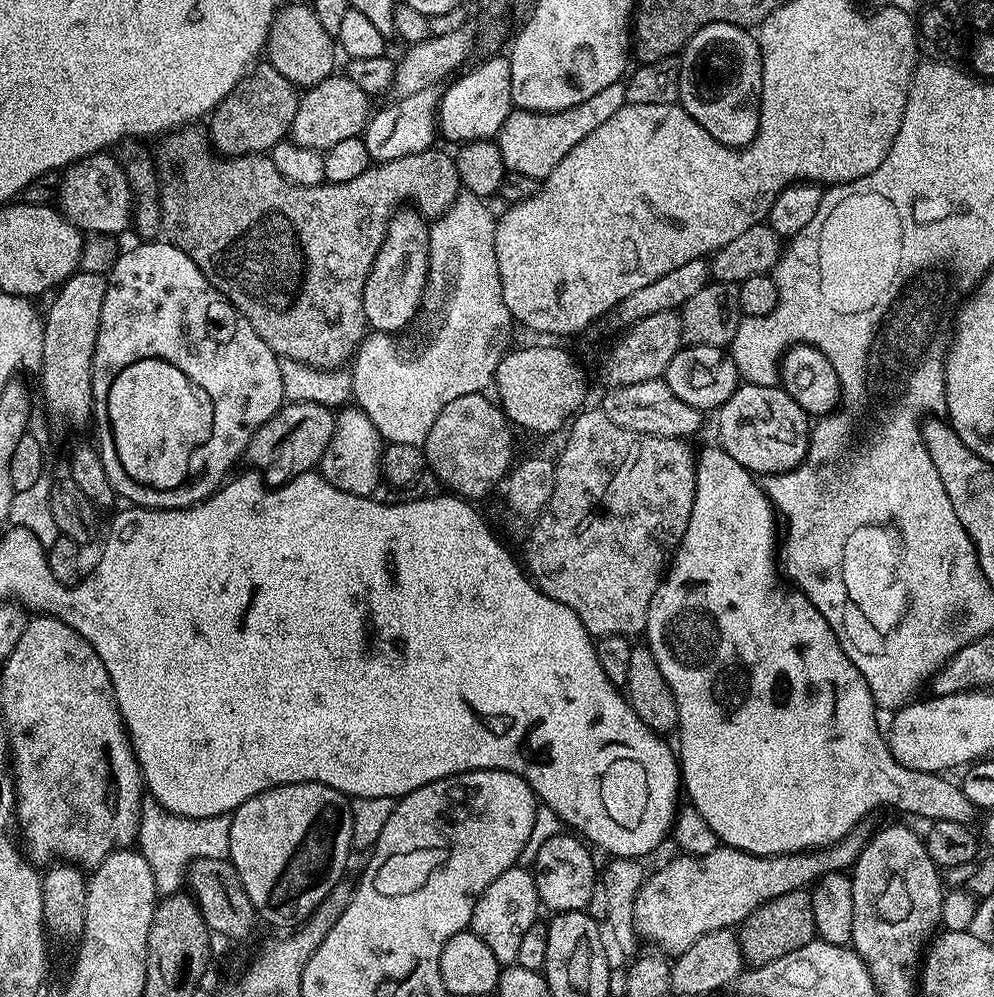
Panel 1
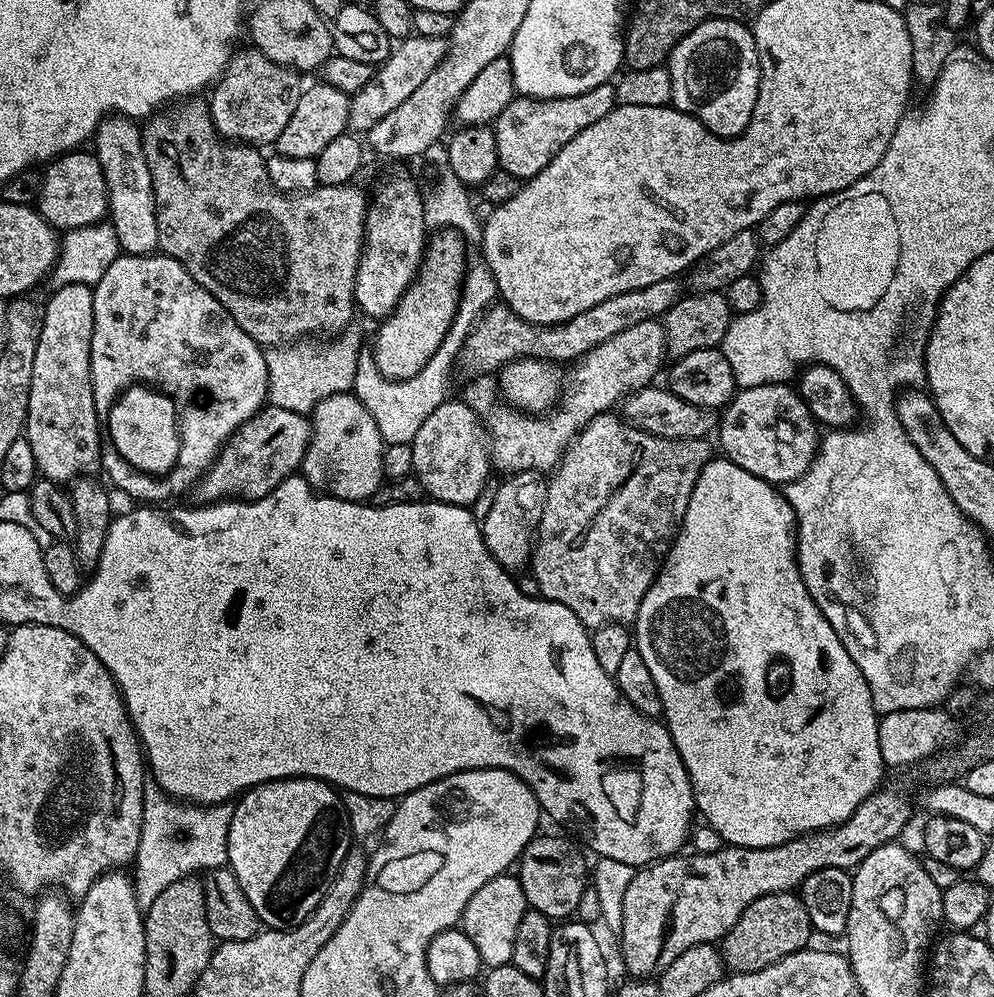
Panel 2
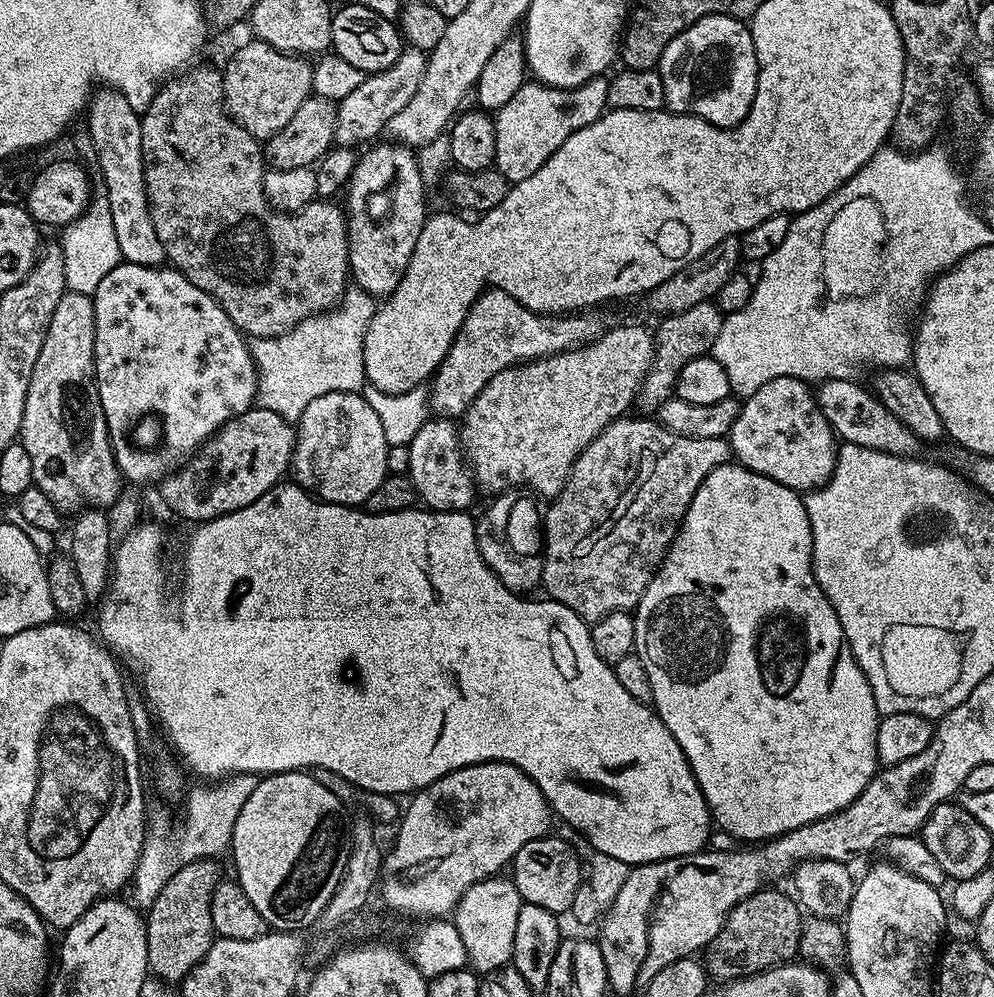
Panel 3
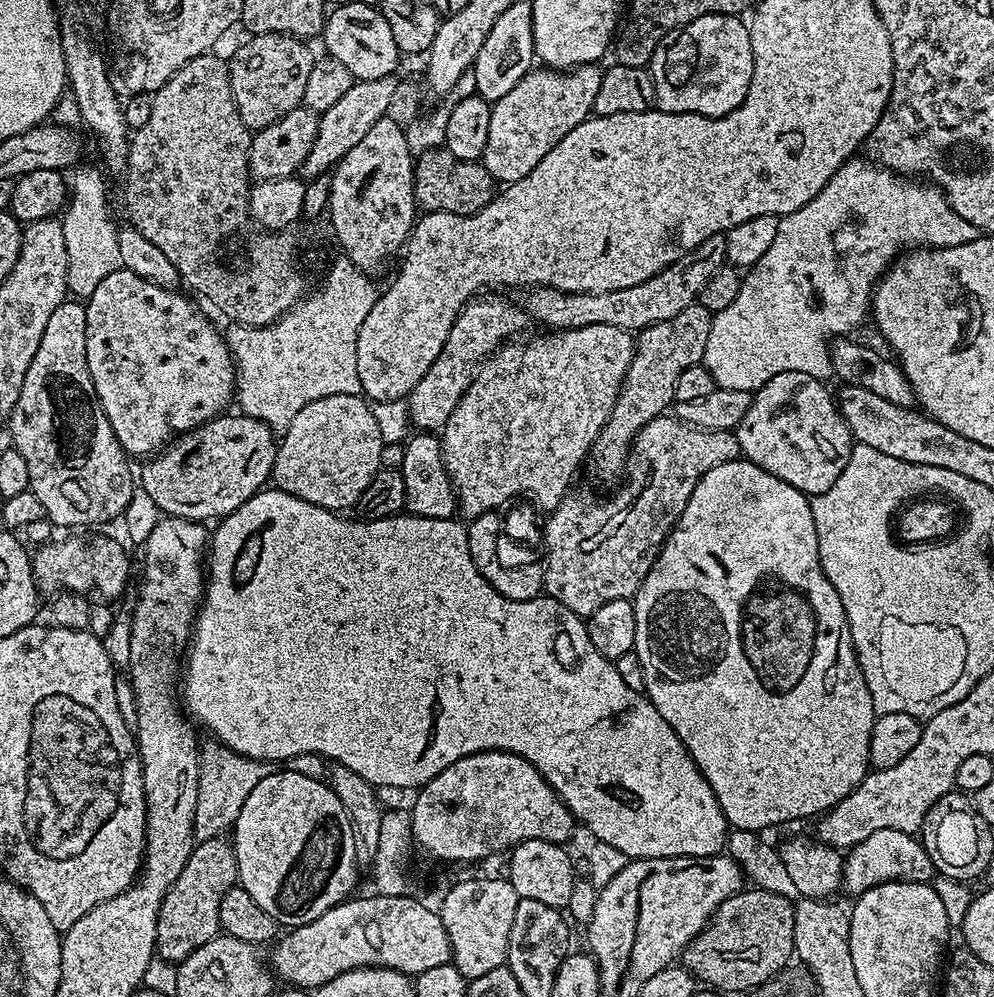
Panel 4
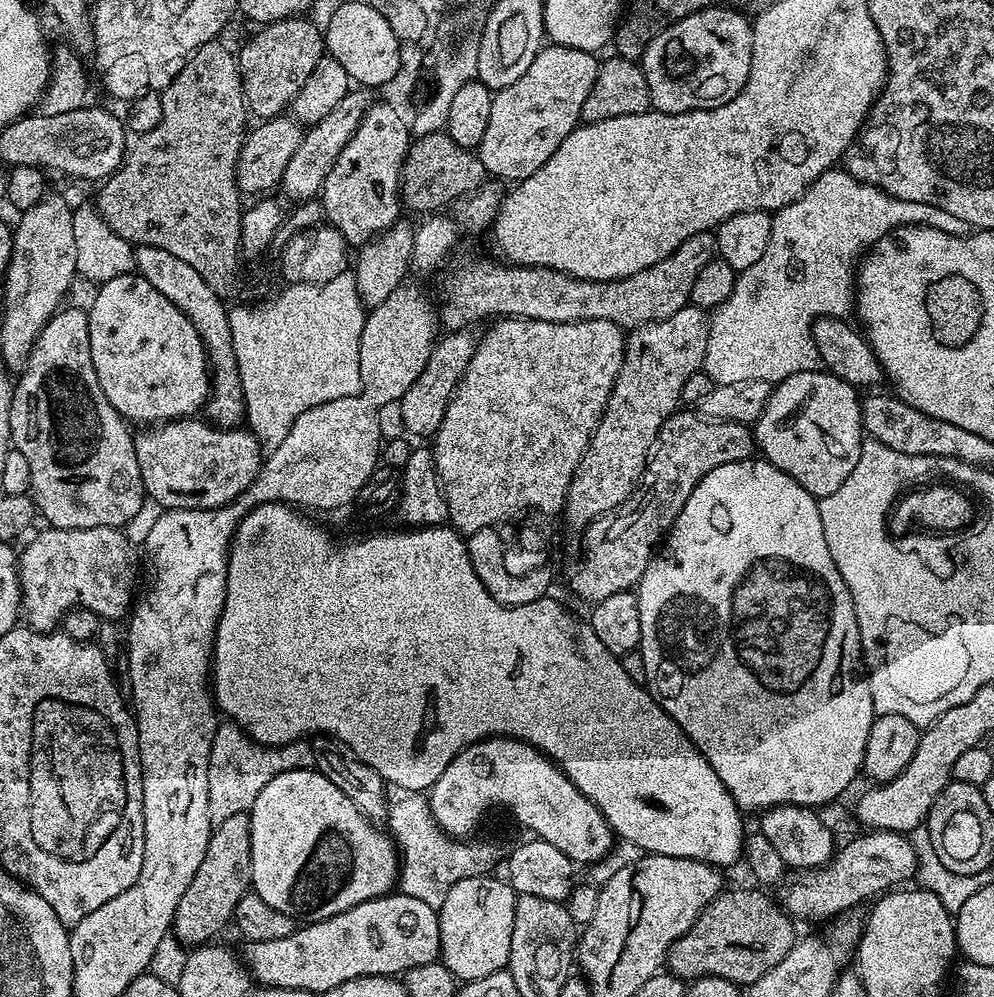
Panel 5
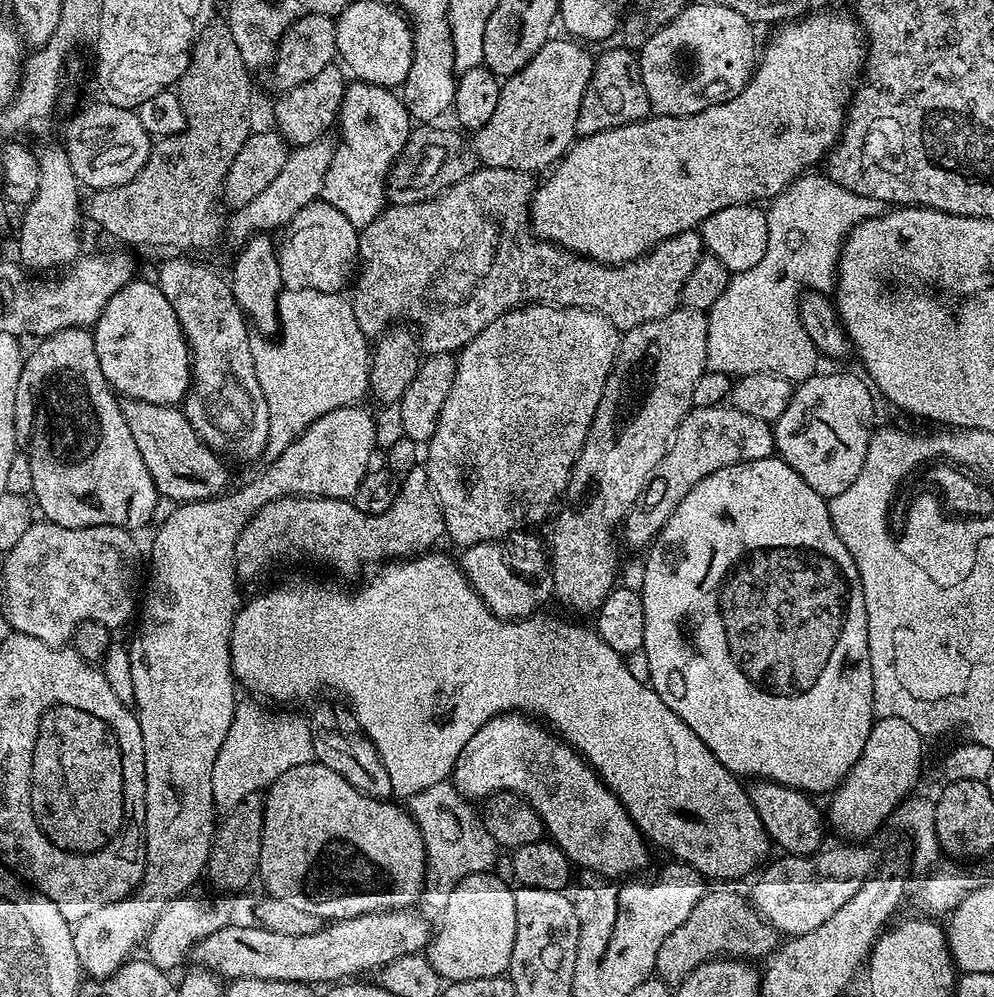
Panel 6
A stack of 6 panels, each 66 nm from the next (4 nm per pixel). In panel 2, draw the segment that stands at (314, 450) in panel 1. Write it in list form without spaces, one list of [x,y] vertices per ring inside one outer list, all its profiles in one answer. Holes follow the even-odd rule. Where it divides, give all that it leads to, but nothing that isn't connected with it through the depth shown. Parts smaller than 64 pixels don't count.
[[[271,406],[261,408],[228,439],[211,468],[201,476],[194,489],[195,503],[207,506],[240,497],[260,500],[287,476],[301,471],[311,437],[312,422],[305,413]]]

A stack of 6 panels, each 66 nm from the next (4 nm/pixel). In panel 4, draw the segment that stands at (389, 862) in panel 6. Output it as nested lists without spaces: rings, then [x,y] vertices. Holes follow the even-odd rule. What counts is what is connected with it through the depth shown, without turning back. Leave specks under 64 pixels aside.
[[[272,770],[268,777],[262,779],[258,786],[251,791],[245,805],[242,806],[242,812],[238,815],[234,827],[234,846],[237,850],[237,860],[239,862],[240,875],[238,877],[239,887],[246,890],[246,894],[250,894],[250,898],[254,898],[254,902],[258,902],[258,906],[262,906],[262,910],[266,910],[266,914],[270,914],[270,918],[276,920],[277,925],[283,926],[285,929],[291,930],[301,928],[303,924],[314,922],[322,914],[326,914],[326,910],[330,910],[334,906],[343,904],[357,891],[356,888],[356,872],[352,869],[352,844],[354,848],[354,833],[352,830],[352,819],[348,816],[346,806],[342,806],[342,802],[338,798],[338,794],[327,783],[315,781],[308,778],[304,774],[289,772],[287,770]]]

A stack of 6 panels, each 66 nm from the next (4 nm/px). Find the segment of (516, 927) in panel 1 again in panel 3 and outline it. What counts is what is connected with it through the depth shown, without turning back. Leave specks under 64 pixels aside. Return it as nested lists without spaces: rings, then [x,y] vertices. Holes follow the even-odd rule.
[[[489,878],[472,884],[462,894],[454,909],[454,923],[466,946],[468,964],[477,973],[487,974],[511,965],[514,950],[514,929],[518,926],[521,898],[511,879]]]

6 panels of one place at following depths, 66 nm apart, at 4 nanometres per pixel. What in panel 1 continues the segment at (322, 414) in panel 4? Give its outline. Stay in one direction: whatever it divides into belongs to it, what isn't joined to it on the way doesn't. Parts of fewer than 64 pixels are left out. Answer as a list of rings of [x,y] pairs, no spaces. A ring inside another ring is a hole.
[[[344,406],[335,413],[332,437],[320,458],[318,465],[319,475],[324,477],[330,486],[355,496],[371,497],[376,483],[381,483],[380,454],[382,441],[380,435],[374,430],[370,418],[361,408]]]

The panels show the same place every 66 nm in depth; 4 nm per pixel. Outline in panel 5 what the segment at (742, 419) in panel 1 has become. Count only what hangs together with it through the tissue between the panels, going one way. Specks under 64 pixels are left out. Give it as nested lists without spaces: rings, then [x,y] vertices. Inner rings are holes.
[[[827,370],[790,374],[773,387],[772,396],[756,419],[755,447],[763,459],[790,474],[790,478],[794,478],[794,482],[798,482],[798,486],[802,486],[811,496],[819,498],[834,494],[834,490],[838,490],[838,486],[850,478],[850,470],[858,466],[858,454],[866,439],[861,403],[861,393],[853,385]]]

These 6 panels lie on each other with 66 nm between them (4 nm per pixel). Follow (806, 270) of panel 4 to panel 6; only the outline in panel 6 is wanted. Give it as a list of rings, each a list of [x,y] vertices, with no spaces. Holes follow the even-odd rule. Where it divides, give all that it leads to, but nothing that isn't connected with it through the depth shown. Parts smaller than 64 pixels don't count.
[[[816,174],[801,176],[796,183],[770,201],[766,208],[766,254],[762,254],[758,266],[750,266],[750,270],[735,273],[729,279],[726,290],[722,290],[722,298],[718,298],[718,302],[714,302],[714,306],[708,309],[707,371],[721,372],[729,378],[769,372],[793,382],[808,380],[817,371],[818,353],[798,314],[800,295],[806,290],[823,294],[833,291],[836,269],[840,262],[840,249],[844,241],[856,225],[871,216],[879,216],[882,205],[879,200],[871,200],[862,194],[854,194],[854,190],[838,186],[826,174],[812,175]]]

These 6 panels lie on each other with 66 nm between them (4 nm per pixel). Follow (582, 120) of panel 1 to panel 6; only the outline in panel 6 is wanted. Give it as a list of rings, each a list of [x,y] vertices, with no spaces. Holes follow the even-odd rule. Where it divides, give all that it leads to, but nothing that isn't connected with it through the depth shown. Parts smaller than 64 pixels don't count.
[[[550,38],[522,70],[501,83],[498,110],[486,126],[474,132],[476,158],[483,167],[540,174],[551,169],[572,147],[578,136],[578,110],[592,77],[594,56],[583,43],[563,39]]]

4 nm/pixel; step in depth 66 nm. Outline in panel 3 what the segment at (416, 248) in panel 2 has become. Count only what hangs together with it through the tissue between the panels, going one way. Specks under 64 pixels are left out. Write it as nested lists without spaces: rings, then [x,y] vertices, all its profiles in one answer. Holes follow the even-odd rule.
[[[395,142],[380,143],[373,143],[367,149],[369,152],[357,159],[346,185],[350,276],[355,287],[374,298],[391,295],[401,282],[426,219],[426,185],[416,161],[416,152]]]

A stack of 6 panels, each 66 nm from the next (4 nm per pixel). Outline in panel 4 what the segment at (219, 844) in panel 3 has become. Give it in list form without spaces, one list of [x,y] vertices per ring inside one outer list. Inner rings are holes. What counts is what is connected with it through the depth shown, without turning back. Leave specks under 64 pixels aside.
[[[210,740],[210,743],[204,744],[200,751],[200,780],[199,780],[199,798],[198,806],[195,808],[195,830],[199,841],[219,839],[223,837],[227,829],[233,829],[238,815],[242,812],[242,806],[245,805],[250,793],[262,779],[269,776],[272,771],[271,765],[267,761],[250,759],[248,756],[240,755],[232,748],[226,748],[216,740]]]

